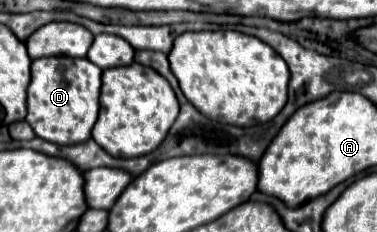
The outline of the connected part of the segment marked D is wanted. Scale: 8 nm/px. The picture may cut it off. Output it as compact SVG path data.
M50 56L32 62L32 82L28 86L28 116L26 122L32 126L36 136L62 144L80 144L90 138L92 126L98 118L98 96L100 96L102 70L88 58Z

